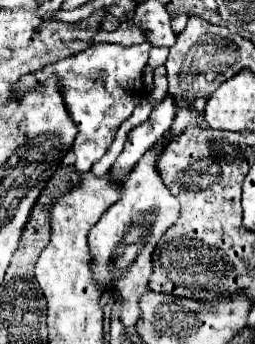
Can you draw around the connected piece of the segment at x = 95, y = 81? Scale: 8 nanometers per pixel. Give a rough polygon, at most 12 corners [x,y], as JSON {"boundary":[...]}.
{"boundary":[[96,43],[30,73],[50,73],[78,127],[88,171],[144,97],[148,43]]}

